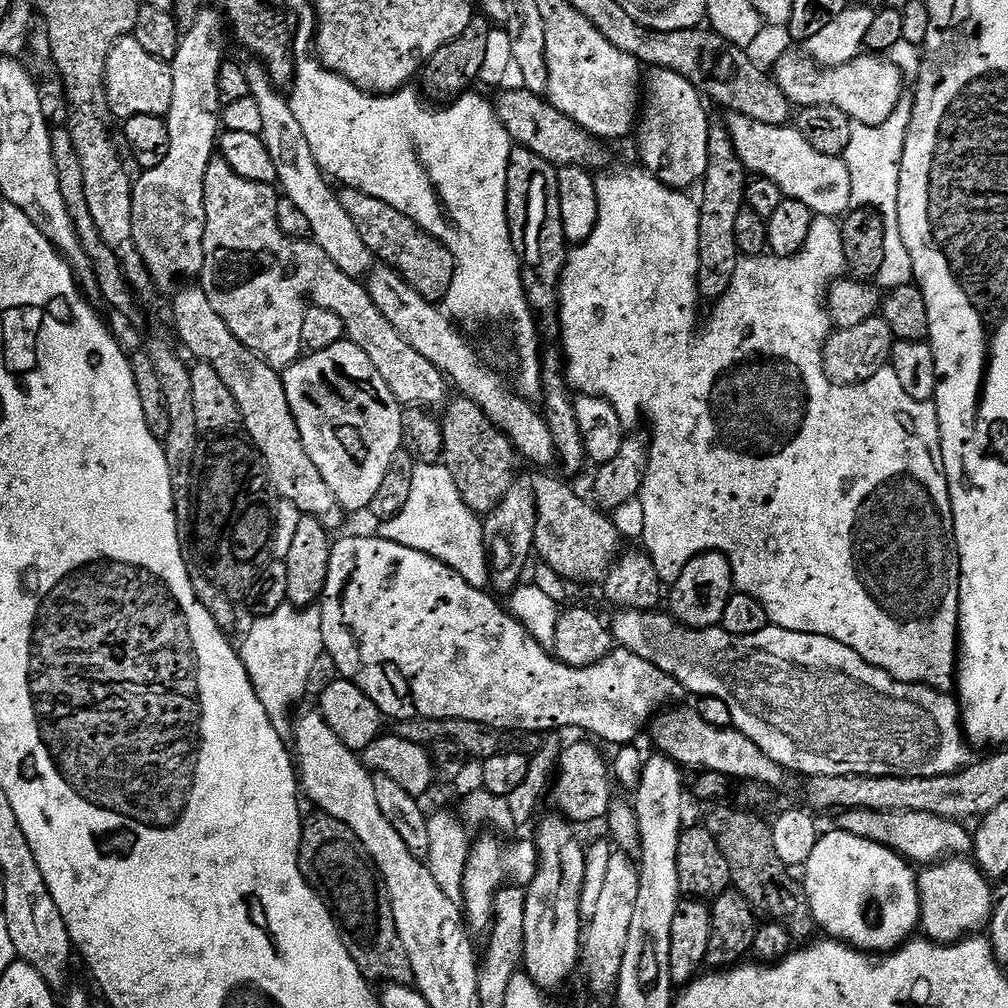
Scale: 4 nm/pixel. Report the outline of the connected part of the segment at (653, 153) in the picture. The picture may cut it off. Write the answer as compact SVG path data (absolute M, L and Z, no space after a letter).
M653 68L643 81L642 107L634 136L640 143L639 163L667 188L688 190L691 184L699 185L703 181L708 169L710 127L704 104L701 89L682 78L682 74L674 74L674 70Z

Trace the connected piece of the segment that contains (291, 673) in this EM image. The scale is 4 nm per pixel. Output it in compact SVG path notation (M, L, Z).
M286 603L274 610L274 614L251 622L252 629L249 630L244 645L239 645L238 648L240 660L246 666L246 674L262 706L266 706L266 714L270 714L270 722L280 736L288 738L294 732L291 708L309 695L308 685L314 662L325 653L320 608L313 606L302 609Z

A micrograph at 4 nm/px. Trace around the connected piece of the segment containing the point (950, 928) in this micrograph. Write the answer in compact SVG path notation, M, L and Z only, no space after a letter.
M948 858L925 867L918 876L922 897L922 928L927 939L938 944L954 944L975 937L991 925L994 896L989 877L968 858Z

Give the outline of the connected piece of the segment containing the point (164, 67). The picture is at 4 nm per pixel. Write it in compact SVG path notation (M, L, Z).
M133 35L123 36L110 50L110 58L106 58L104 85L108 95L108 111L120 122L142 114L167 117L172 105L174 78L171 67L146 53Z

